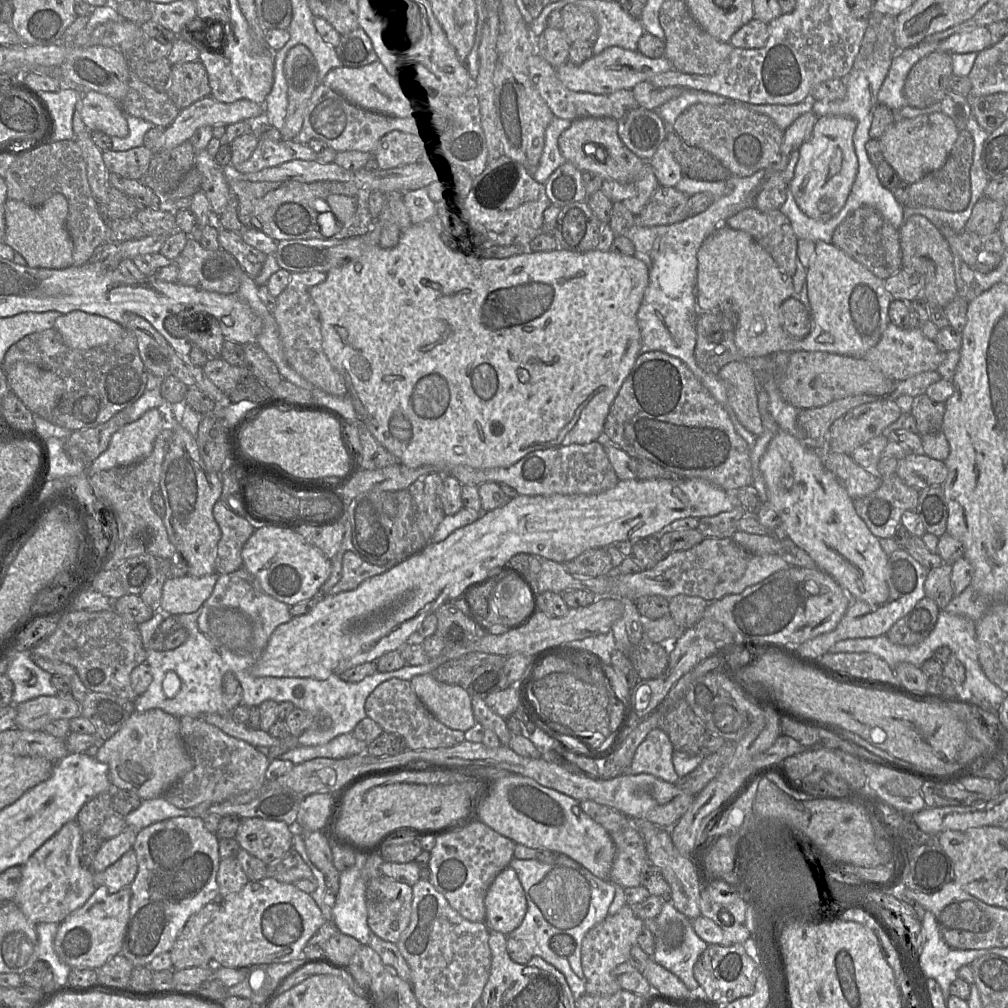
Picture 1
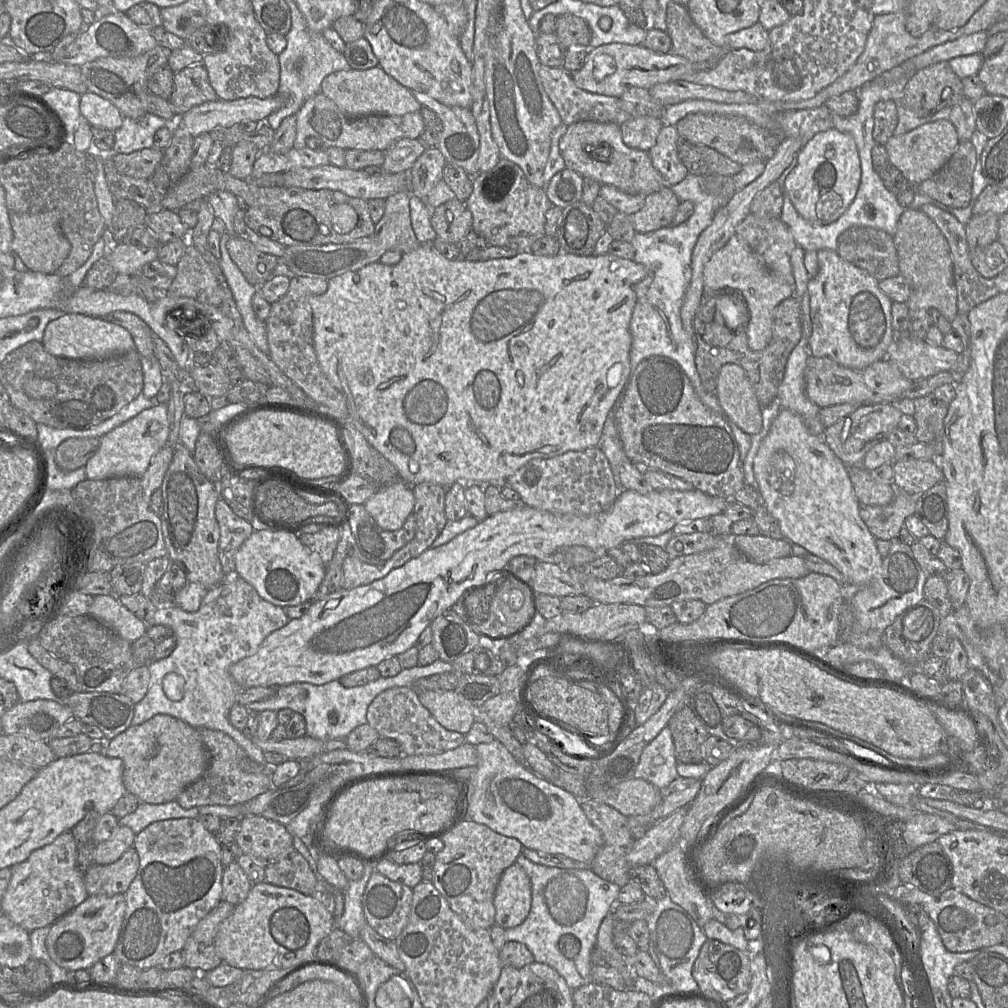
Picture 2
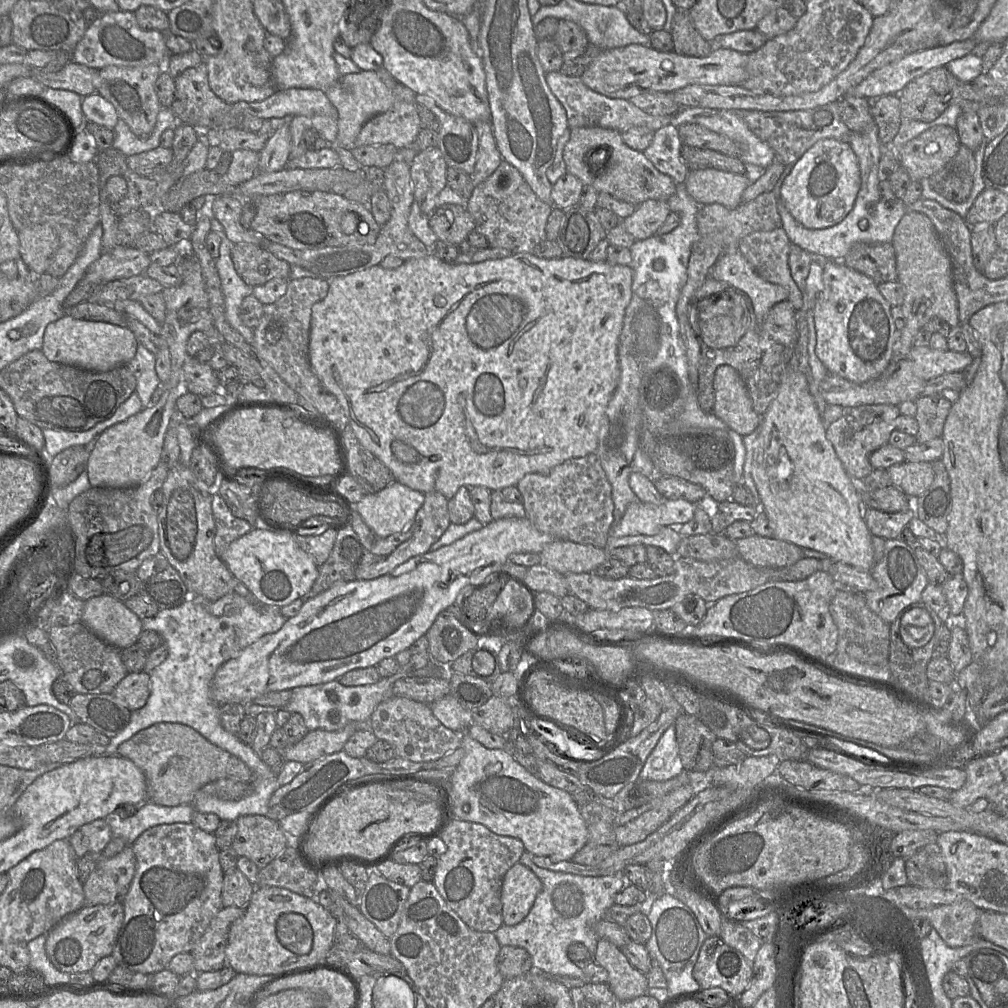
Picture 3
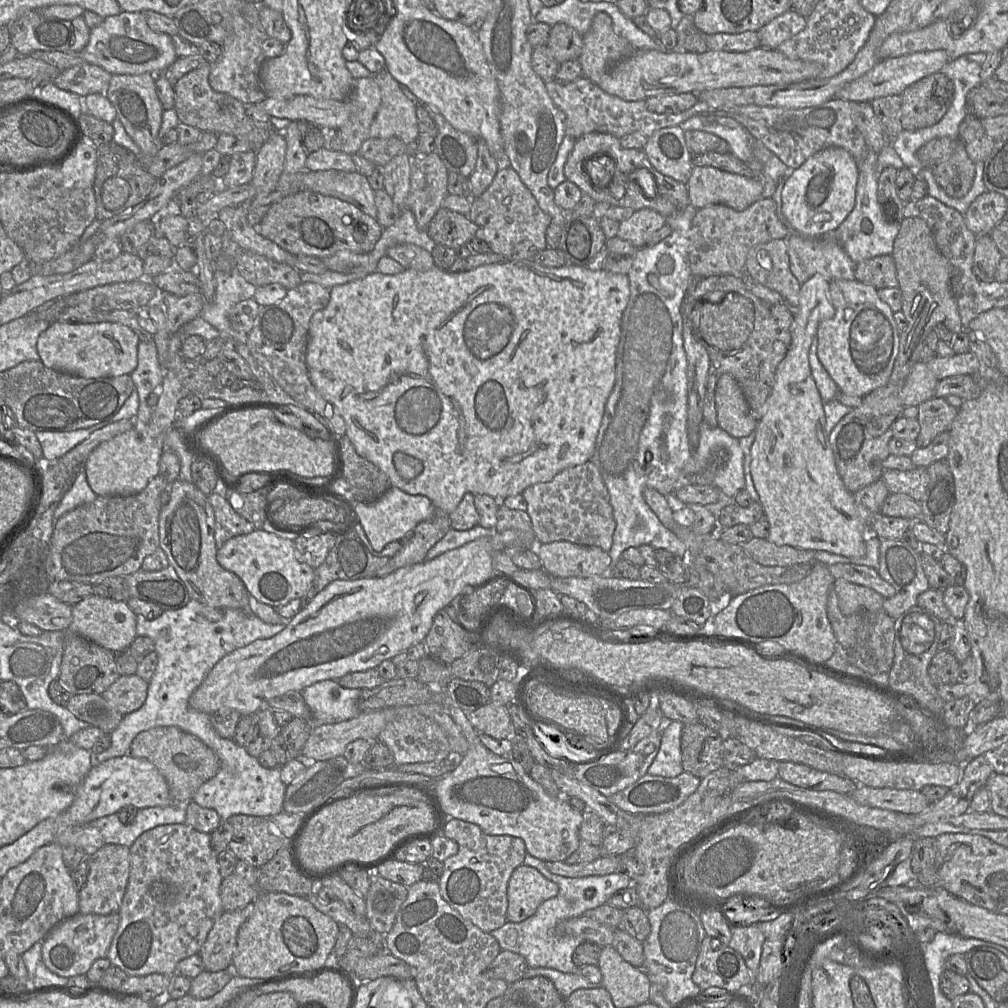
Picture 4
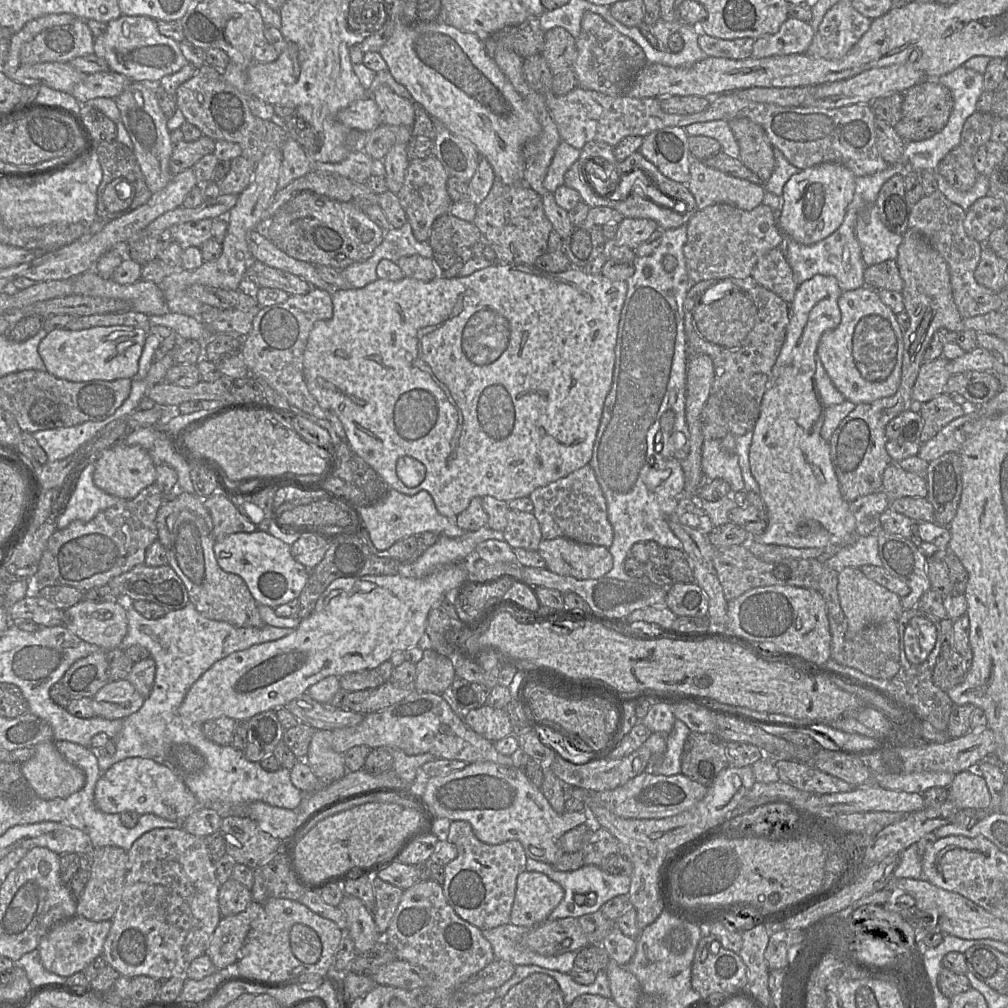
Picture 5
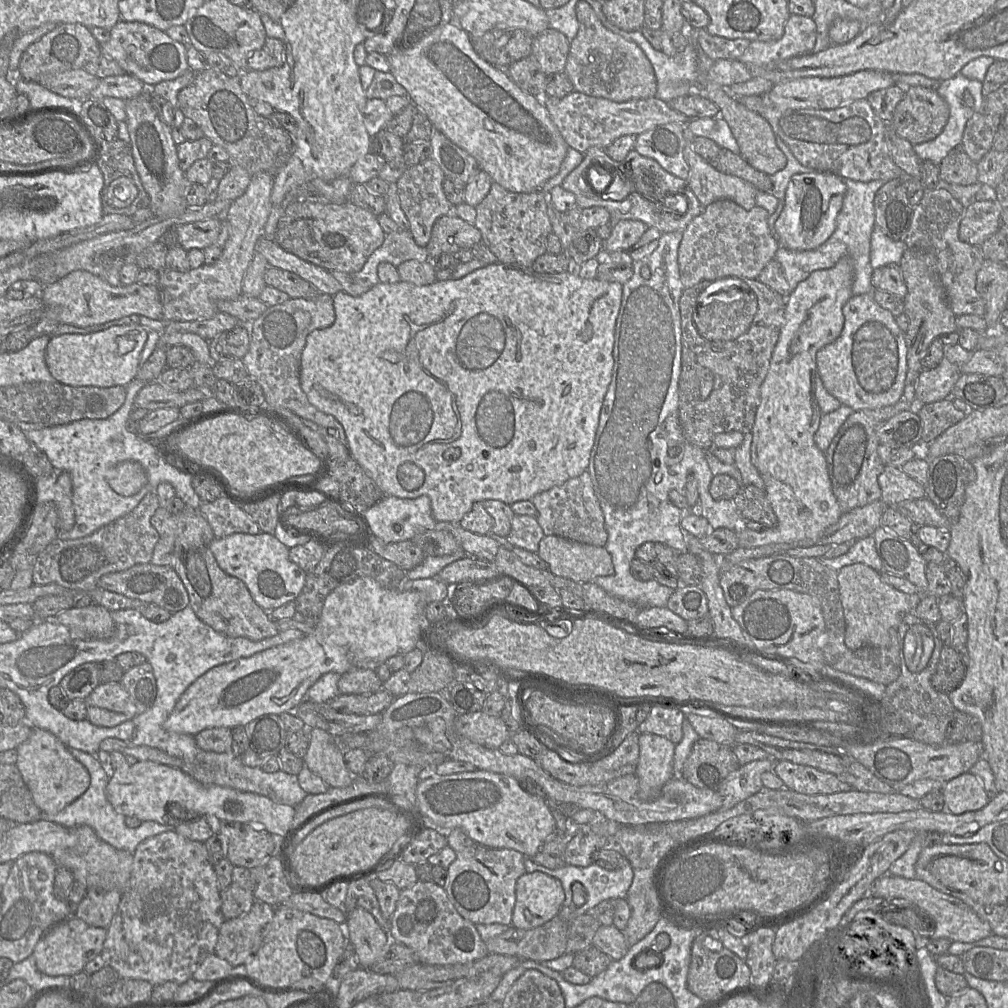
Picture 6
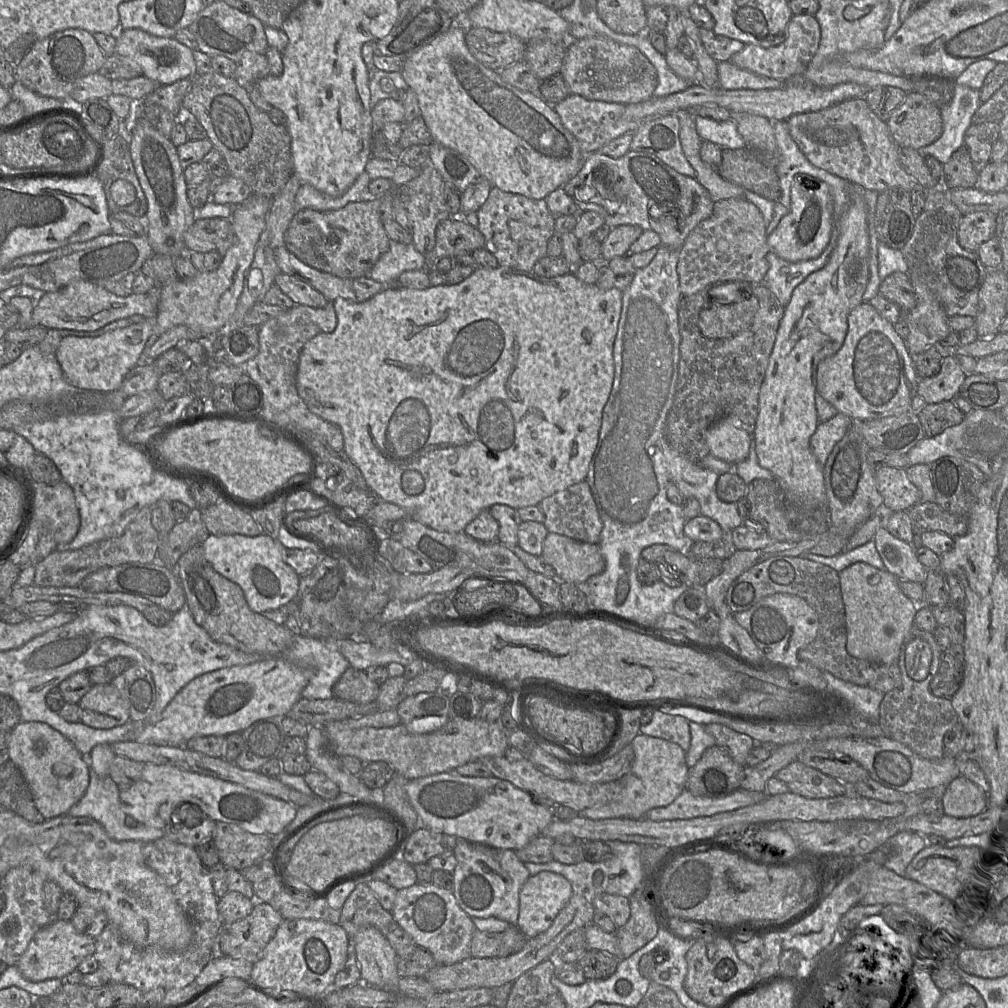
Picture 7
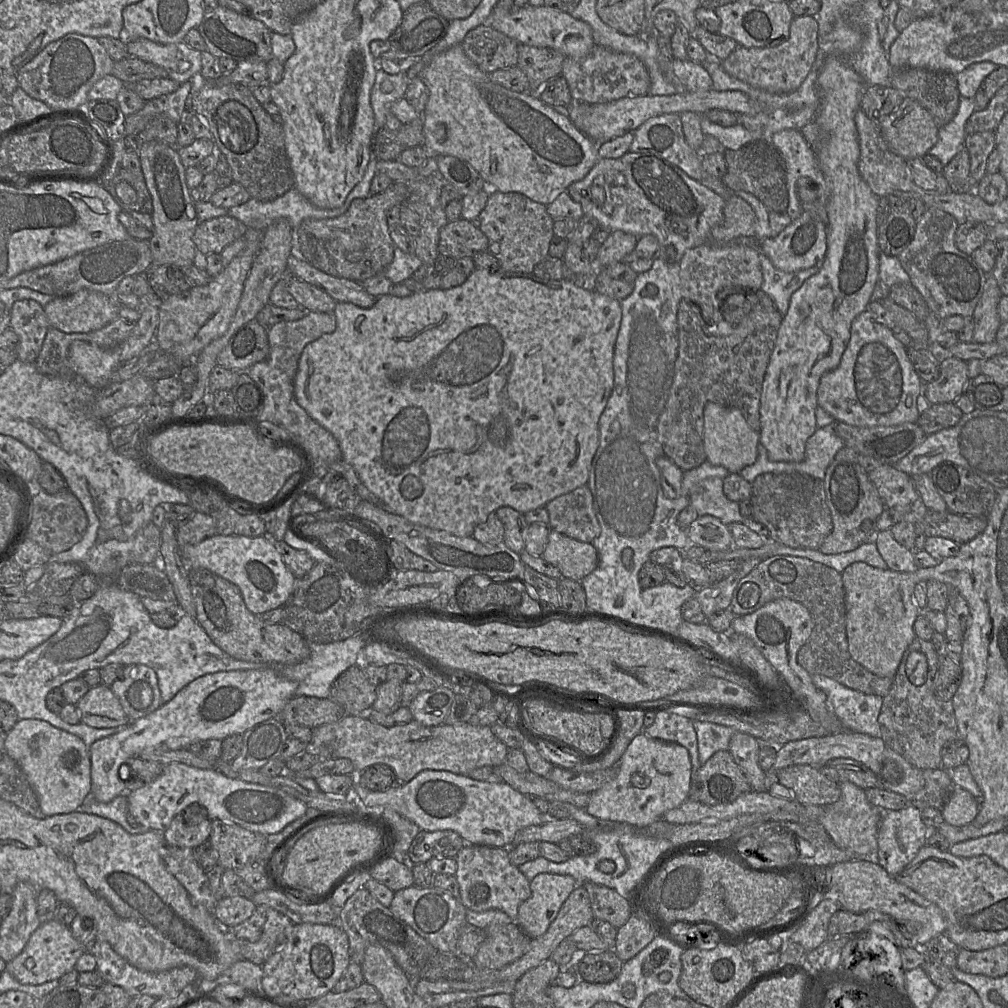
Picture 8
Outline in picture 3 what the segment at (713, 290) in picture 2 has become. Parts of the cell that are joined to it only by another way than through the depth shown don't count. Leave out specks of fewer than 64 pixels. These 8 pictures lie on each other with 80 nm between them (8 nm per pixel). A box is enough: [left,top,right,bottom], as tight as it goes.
[710,251,789,323]

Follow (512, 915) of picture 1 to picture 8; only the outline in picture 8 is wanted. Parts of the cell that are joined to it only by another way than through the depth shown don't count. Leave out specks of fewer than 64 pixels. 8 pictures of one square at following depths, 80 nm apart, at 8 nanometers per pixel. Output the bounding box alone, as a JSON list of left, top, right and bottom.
[516,873,577,938]

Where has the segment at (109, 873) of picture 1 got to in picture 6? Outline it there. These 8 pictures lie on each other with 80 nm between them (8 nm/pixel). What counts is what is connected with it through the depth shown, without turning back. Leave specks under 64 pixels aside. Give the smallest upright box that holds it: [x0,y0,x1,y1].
[74,890,121,929]

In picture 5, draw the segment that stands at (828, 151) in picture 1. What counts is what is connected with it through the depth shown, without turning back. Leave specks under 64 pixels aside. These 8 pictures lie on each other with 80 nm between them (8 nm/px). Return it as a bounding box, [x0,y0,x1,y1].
[778,163,855,245]

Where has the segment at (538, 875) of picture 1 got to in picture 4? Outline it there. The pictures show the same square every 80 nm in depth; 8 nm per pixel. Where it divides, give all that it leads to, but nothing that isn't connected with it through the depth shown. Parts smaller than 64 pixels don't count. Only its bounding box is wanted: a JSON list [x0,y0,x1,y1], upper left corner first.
[490,854,633,974]

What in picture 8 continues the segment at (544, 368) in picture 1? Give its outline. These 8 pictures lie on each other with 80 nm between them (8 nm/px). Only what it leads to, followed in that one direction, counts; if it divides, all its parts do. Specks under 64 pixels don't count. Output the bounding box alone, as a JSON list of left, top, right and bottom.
[294,268,622,537]

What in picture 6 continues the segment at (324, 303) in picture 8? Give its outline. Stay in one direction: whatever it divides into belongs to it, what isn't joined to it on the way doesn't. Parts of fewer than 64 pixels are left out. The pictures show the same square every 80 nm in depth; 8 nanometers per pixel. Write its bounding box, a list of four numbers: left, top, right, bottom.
[264,267,321,300]

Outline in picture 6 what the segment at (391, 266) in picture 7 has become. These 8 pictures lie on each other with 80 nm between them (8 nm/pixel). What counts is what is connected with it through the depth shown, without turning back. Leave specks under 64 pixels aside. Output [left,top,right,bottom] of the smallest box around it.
[352,230,430,286]

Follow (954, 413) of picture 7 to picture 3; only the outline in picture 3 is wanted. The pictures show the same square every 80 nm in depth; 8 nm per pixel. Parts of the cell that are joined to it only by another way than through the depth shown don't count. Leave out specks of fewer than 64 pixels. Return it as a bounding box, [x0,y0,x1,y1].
[915,394,952,443]

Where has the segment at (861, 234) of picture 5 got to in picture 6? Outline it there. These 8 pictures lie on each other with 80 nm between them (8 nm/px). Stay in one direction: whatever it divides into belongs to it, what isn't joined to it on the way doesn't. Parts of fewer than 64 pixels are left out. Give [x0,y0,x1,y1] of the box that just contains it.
[870,225,906,269]

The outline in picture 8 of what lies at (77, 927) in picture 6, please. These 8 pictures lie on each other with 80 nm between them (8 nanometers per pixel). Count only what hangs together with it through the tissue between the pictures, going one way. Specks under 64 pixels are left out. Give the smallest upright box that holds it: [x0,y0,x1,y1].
[6,919,89,985]

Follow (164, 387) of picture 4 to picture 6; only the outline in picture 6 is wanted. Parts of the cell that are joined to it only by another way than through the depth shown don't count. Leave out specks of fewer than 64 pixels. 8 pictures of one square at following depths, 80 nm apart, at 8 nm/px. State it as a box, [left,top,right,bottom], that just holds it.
[106,461,147,496]

